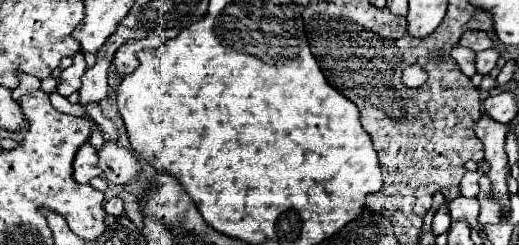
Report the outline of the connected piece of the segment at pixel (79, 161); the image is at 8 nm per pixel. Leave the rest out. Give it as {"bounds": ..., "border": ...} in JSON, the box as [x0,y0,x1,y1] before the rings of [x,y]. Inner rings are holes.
{"bounds":[72,143,102,183],"border":[[[84,143],[74,161],[72,161],[72,169],[74,169],[74,181],[76,183],[88,183],[92,177],[100,177],[102,169],[98,167],[98,153],[90,143]]]}

